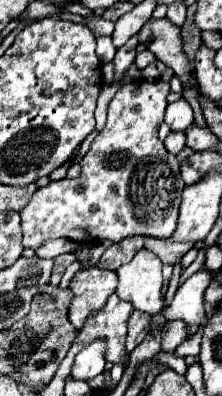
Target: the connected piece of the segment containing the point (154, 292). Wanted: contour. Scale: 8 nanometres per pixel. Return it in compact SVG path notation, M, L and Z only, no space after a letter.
M141 249L135 257L117 269L119 285L117 295L129 303L137 311L155 315L165 307L165 293L163 293L163 275L161 275L161 259Z

